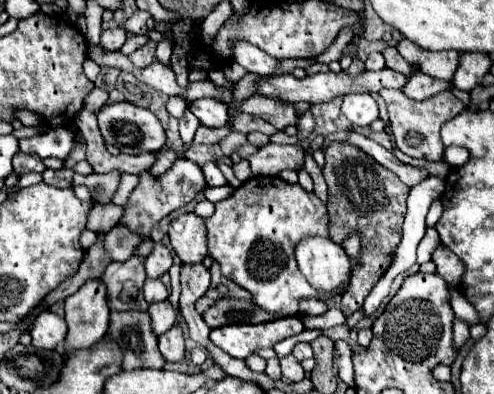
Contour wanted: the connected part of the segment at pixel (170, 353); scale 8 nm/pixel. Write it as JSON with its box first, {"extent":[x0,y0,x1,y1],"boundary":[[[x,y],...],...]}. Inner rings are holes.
{"extent":[158,325,184,361],"boundary":[[[174,325],[164,335],[158,337],[160,353],[166,361],[182,361],[184,359],[184,337],[180,325]]]}

